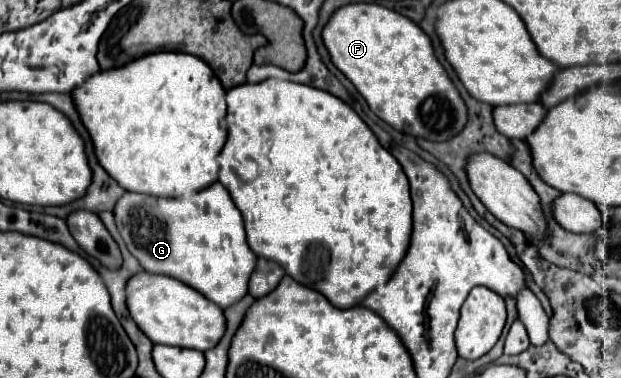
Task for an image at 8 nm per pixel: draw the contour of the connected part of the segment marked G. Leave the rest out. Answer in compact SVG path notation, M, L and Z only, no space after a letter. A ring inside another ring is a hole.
M217 181L205 187L203 191L191 195L179 195L177 199L143 195L143 193L123 193L123 197L113 207L115 225L129 249L129 253L141 263L149 273L161 273L175 277L189 287L203 293L221 309L237 303L247 293L247 283L251 271L255 269L255 253L247 247L243 217L235 203L231 201L227 189Z

